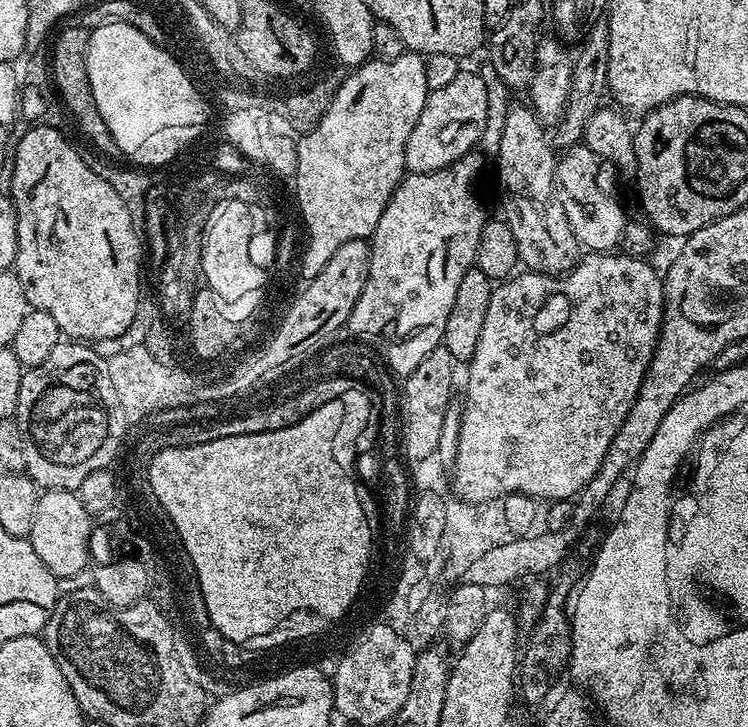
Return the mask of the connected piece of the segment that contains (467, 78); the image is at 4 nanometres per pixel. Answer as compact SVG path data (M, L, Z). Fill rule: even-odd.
M460 70L445 87L429 91L422 114L406 138L405 169L409 173L433 172L450 166L481 143L487 117L486 82L482 82L479 71Z

